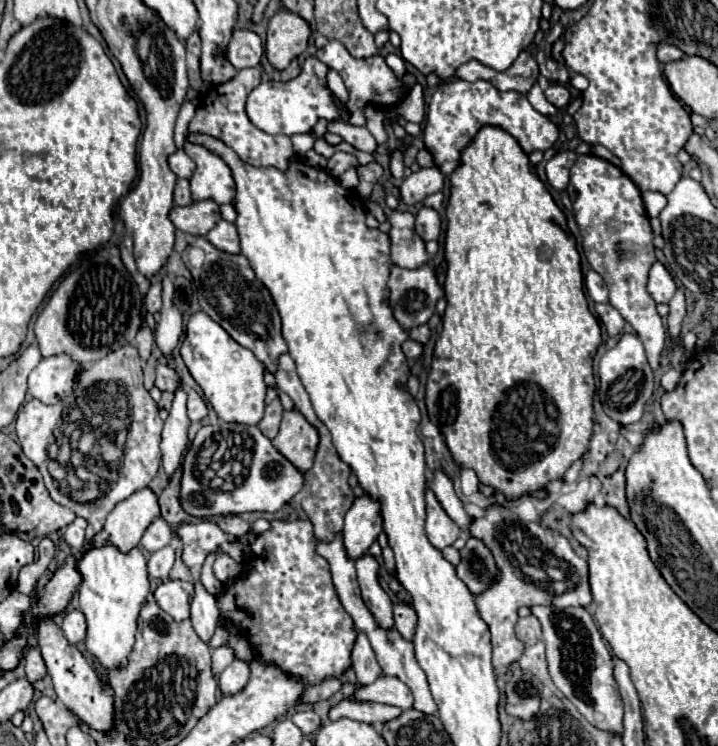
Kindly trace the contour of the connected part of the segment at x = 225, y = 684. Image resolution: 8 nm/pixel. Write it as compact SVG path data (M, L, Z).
M234 660L234 662L222 672L222 676L218 678L222 696L234 696L234 694L238 694L238 692L248 684L248 676L250 676L248 666L246 666L242 660Z

